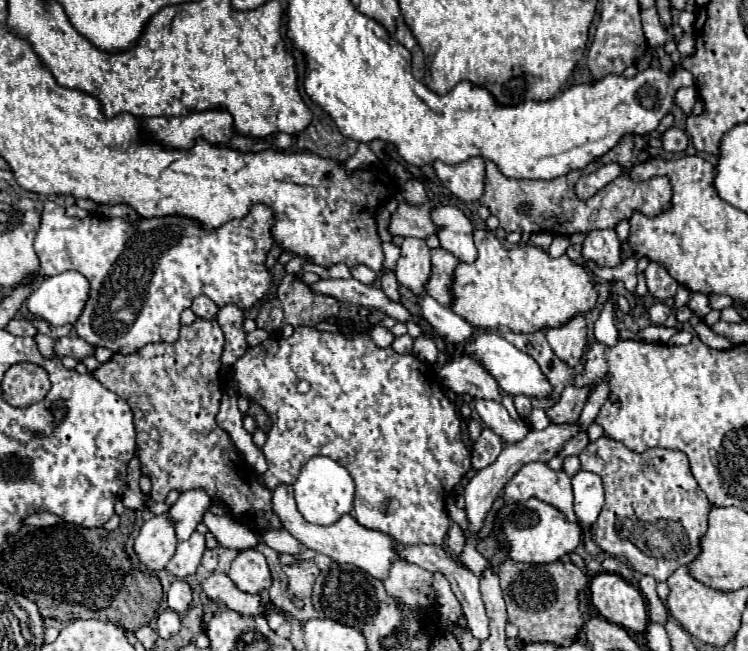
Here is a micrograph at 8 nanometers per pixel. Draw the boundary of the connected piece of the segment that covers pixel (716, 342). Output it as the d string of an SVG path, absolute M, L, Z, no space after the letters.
M698 323L698 325L696 325L696 333L698 333L698 337L700 337L708 347L712 347L712 349L718 349L718 351L728 351L728 349L732 349L732 343L730 343L728 339L724 339L724 337L716 335L706 323Z

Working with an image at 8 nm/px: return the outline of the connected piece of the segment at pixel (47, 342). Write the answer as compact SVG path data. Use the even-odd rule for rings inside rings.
M38 333L36 335L36 343L38 343L38 349L42 353L44 359L54 359L54 351L52 351L52 339L48 335L42 335Z

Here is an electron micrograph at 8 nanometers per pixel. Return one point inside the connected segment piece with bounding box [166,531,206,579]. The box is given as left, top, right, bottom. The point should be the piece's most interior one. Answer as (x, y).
(186, 560)

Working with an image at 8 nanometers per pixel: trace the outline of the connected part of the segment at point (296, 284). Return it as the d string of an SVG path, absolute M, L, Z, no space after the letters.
M286 273L278 291L276 291L278 299L268 299L264 301L256 325L260 329L268 329L270 331L270 311L280 307L284 311L284 325L292 325L292 327L314 327L320 321L326 321L330 317L334 317L338 313L338 301L330 295L322 295L322 293L314 293L310 289L310 283L300 281L298 275L294 273Z

